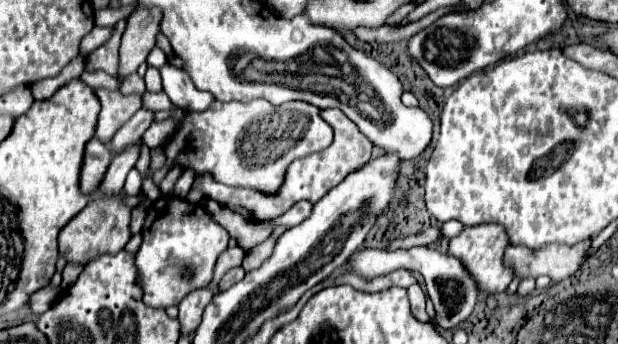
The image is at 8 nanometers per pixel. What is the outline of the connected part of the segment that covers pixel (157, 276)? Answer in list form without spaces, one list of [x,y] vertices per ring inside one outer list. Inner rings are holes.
[[[166,194],[160,196],[152,206],[146,210],[146,220],[142,226],[142,246],[136,254],[136,268],[138,268],[138,284],[144,290],[144,304],[152,308],[168,308],[168,306],[178,306],[184,296],[194,292],[196,288],[208,286],[212,280],[214,264],[216,258],[228,248],[230,234],[226,232],[224,226],[220,226],[210,212],[204,210],[204,204],[192,204],[186,198]]]

